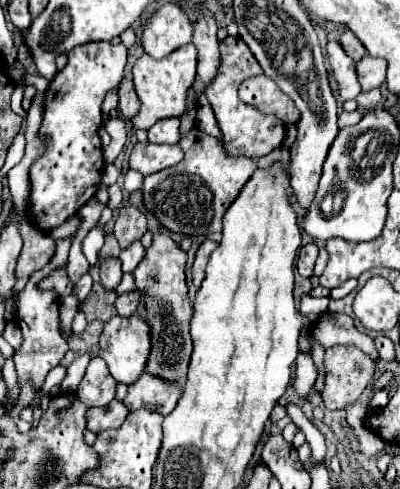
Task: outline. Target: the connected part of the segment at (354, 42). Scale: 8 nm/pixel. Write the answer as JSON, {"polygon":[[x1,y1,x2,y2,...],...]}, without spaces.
{"polygon":[[349,30,339,36,339,44,341,44,341,48,347,52,347,56,351,56,355,62,359,62,359,60,367,54,367,50,363,50,361,42,359,42,359,40,355,38,355,34,351,34]]}

